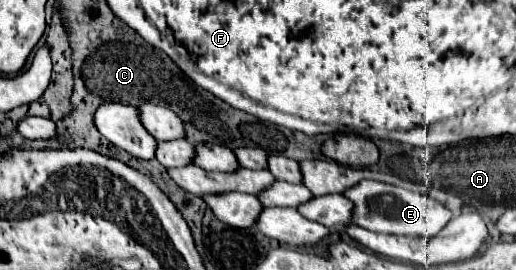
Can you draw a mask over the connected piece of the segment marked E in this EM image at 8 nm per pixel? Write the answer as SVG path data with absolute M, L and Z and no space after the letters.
M364 180L362 184L356 184L350 192L344 194L354 202L354 224L380 232L380 234L394 234L394 236L418 236L418 238L432 238L436 236L450 220L452 212L440 204L438 200L420 194L420 192L410 192L406 188L374 182L374 180Z

